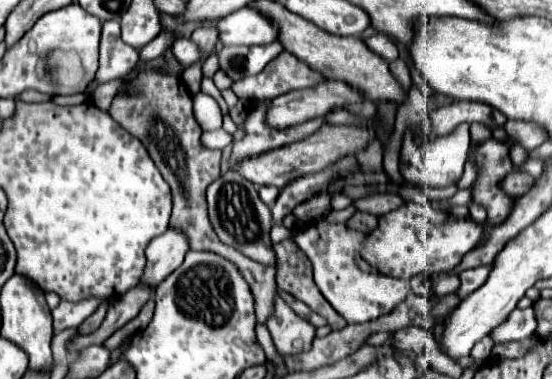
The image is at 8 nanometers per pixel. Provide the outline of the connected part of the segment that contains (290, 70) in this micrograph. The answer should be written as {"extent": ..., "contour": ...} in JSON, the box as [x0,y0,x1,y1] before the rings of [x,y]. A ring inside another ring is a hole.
{"extent":[232,51,320,103],"contour":[[[282,51],[282,55],[272,59],[256,77],[246,77],[238,83],[232,83],[232,91],[238,95],[240,101],[248,103],[256,99],[274,99],[294,89],[314,87],[320,81],[320,73],[310,69],[292,53]]]}

